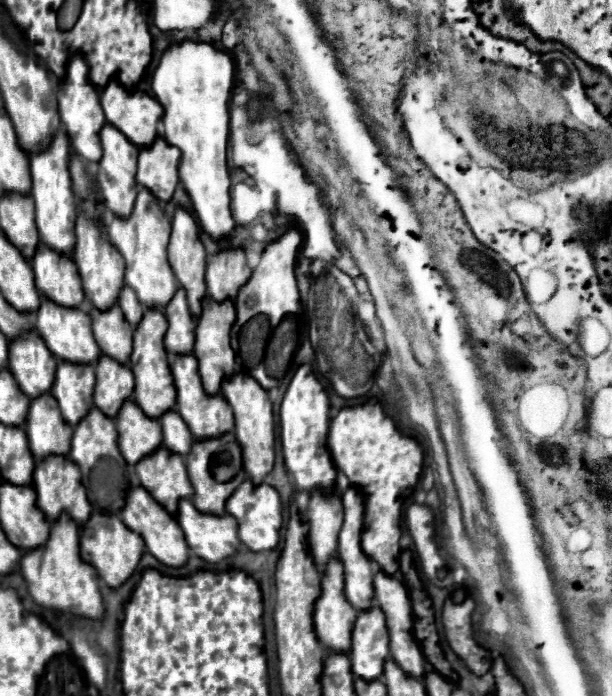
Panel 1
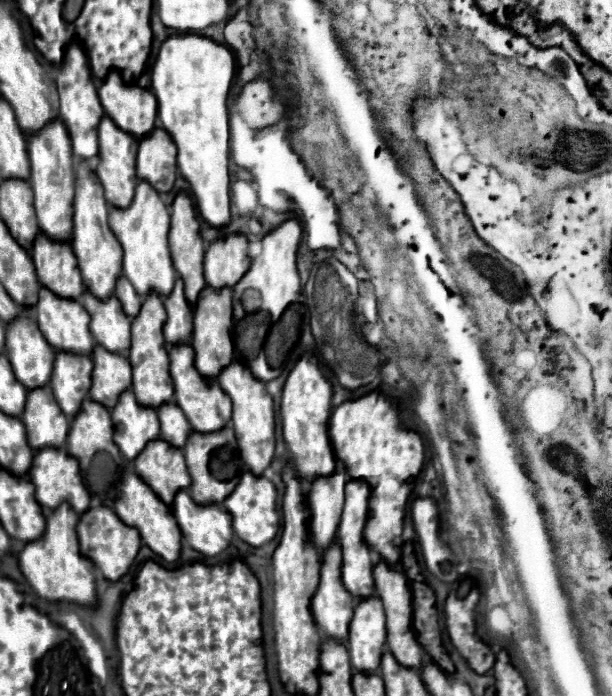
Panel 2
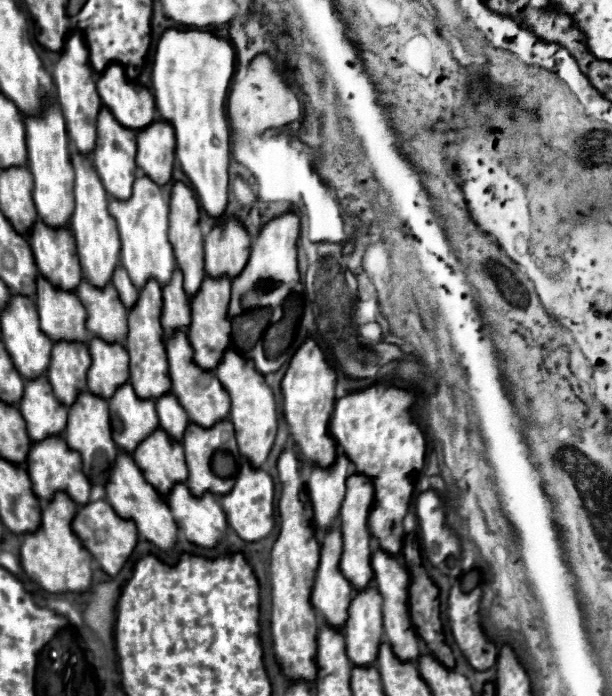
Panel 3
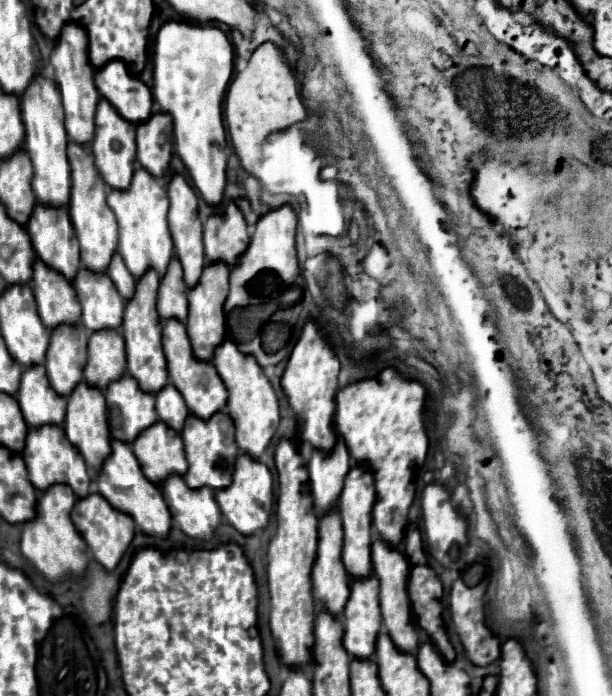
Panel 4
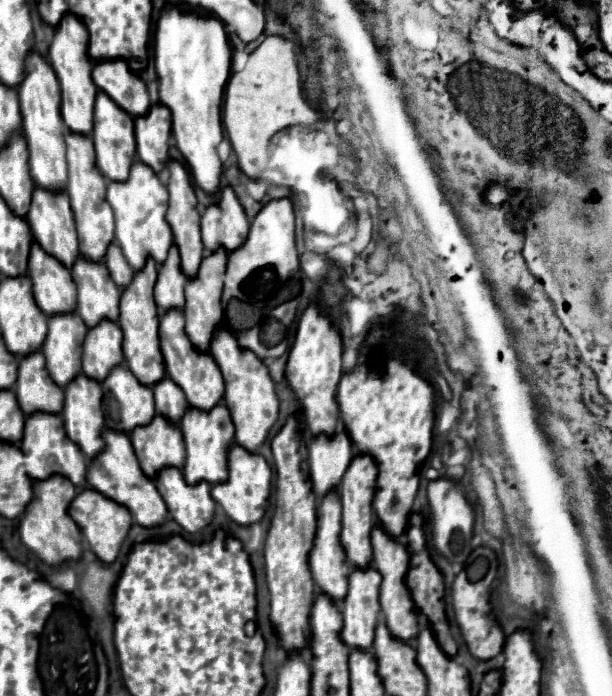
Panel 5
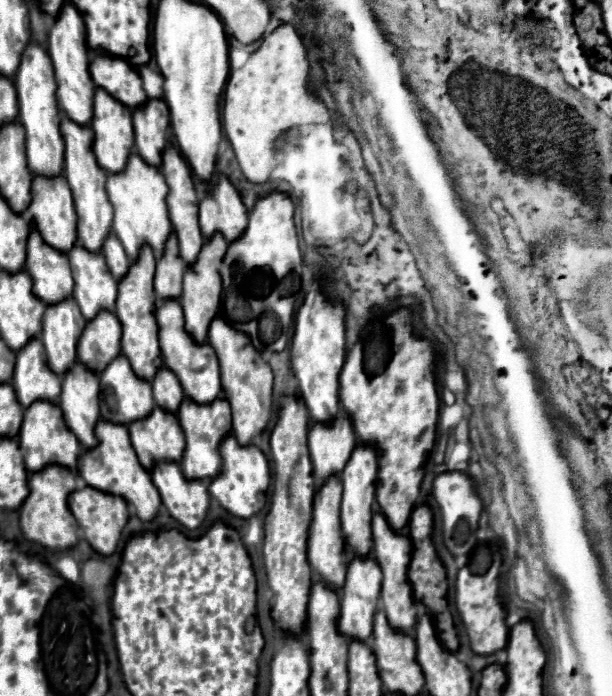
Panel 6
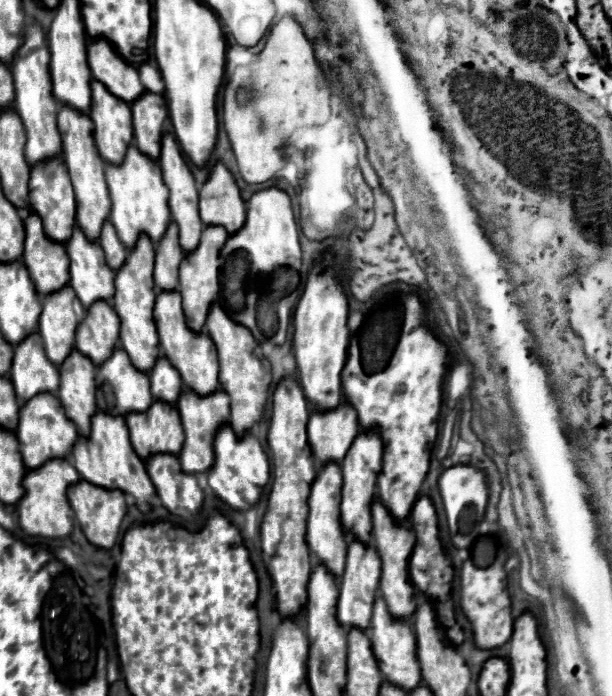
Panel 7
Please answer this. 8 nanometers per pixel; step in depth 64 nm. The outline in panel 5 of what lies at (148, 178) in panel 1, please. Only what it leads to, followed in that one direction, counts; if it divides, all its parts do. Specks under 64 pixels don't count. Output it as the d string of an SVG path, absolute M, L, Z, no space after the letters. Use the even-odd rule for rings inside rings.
M152 104L148 116L140 116L140 120L134 120L136 158L150 166L154 172L166 168L170 126L172 116L162 104Z

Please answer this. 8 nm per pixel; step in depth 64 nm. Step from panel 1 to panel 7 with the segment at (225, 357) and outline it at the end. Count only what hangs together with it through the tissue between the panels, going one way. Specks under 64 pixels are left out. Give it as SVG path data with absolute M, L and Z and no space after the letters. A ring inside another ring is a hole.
M204 226L200 242L196 246L194 252L184 254L182 262L180 262L180 294L182 294L182 308L184 308L184 316L186 316L186 324L200 332L204 322L206 322L206 314L208 308L212 304L212 300L218 298L218 290L220 290L220 282L218 282L218 254L220 248L224 246L228 238L228 232L224 226Z

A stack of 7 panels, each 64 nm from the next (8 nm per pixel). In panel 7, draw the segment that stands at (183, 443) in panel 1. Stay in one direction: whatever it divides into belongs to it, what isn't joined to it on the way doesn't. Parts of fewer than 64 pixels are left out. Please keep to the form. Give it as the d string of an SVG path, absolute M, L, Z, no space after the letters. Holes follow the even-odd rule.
M160 356L160 360L156 360L156 368L152 368L150 384L154 398L176 404L182 388L180 374L176 372L176 368L172 368L172 364L168 364L166 356Z

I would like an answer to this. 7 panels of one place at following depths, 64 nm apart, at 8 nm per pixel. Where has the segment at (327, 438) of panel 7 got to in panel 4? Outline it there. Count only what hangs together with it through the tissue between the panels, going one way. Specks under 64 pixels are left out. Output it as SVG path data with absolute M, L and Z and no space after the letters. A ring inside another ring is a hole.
M340 438L336 440L336 448L332 448L328 456L324 456L324 452L312 452L312 458L308 462L308 476L318 514L324 514L328 508L336 506L350 466L352 456L344 440Z

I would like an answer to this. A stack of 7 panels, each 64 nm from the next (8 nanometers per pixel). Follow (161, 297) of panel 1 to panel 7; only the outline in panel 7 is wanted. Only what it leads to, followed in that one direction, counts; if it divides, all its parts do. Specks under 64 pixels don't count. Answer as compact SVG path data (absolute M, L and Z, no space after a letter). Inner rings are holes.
M134 144L128 146L128 152L122 164L106 164L106 184L110 192L110 220L116 228L118 238L126 248L134 248L138 234L146 232L150 240L156 244L170 222L170 208L168 208L168 188L162 180L162 170L156 160L142 154Z

